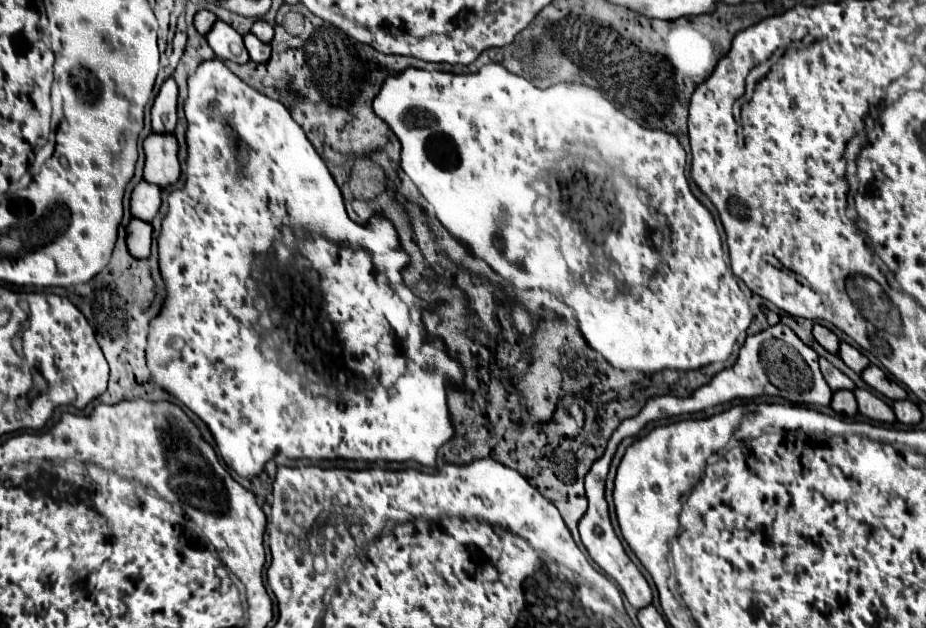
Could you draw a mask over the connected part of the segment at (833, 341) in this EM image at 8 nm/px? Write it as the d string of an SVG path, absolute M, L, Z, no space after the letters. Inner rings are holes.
M814 325L814 339L816 339L826 351L838 353L840 341L838 341L838 337L836 337L830 329L826 329L826 327L822 327L822 325Z

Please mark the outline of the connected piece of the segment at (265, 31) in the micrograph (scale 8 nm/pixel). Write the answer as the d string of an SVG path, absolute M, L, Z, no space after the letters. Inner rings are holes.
M258 19L254 25L252 25L252 33L262 41L262 43L270 43L272 37L274 37L274 27L262 19Z

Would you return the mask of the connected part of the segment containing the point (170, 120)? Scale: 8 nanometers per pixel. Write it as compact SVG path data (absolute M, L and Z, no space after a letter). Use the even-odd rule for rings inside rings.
M166 79L152 105L152 133L174 133L176 127L178 87L174 79Z

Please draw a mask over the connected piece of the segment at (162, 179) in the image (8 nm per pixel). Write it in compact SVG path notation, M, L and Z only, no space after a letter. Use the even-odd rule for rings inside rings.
M148 135L144 139L144 153L146 153L146 165L144 165L144 181L168 187L178 181L180 169L178 169L178 143L172 135Z

